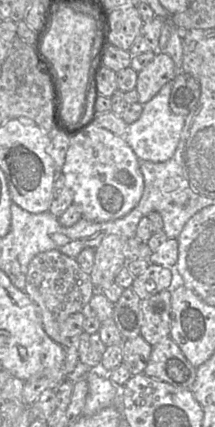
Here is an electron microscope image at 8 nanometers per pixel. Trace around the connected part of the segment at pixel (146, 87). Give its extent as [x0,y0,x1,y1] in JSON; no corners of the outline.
[135,53,178,105]

